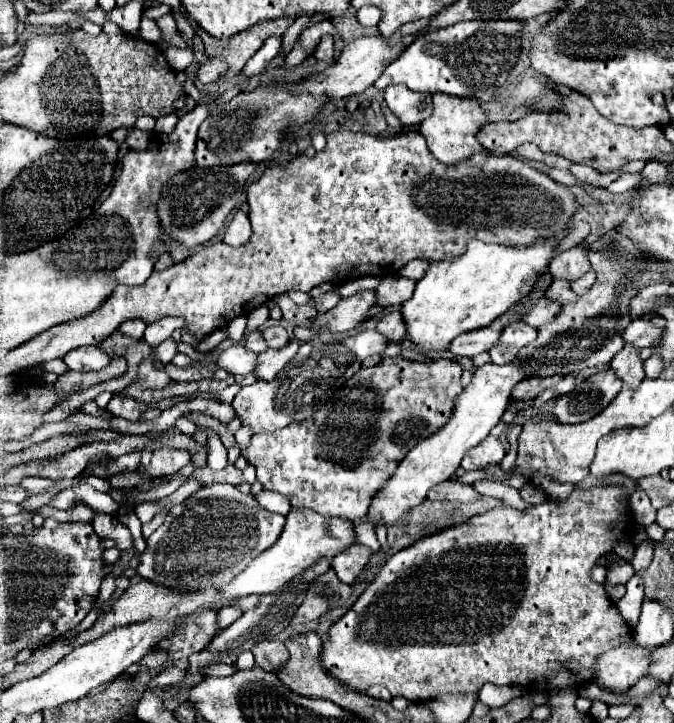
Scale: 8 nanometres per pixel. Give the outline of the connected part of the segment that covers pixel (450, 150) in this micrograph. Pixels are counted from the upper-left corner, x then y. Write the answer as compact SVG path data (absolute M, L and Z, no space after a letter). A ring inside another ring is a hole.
M434 94L432 100L434 100L434 112L428 120L424 120L420 124L420 132L424 134L424 138L428 142L428 150L436 160L440 160L446 166L454 166L454 164L470 158L472 154L486 152L486 148L476 138L476 134L488 122L488 116L480 108L478 102L454 98L454 96L448 96L448 94L446 96L444 94Z

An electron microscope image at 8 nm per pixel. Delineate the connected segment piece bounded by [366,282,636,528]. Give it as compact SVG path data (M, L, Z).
M596 282L586 296L580 296L578 302L562 306L558 318L538 330L538 338L534 344L520 350L518 358L510 364L486 364L476 370L472 382L464 392L458 396L458 406L450 422L438 430L438 434L424 438L418 442L400 462L398 470L390 476L390 480L374 494L366 522L376 526L390 526L396 524L408 510L418 506L430 488L440 482L452 478L456 468L470 448L482 442L488 432L500 422L514 384L530 378L530 376L566 376L578 374L586 368L596 368L600 364L610 364L614 354L624 348L622 330L632 322L628 314L628 300L636 294L634 288L610 286L604 282Z

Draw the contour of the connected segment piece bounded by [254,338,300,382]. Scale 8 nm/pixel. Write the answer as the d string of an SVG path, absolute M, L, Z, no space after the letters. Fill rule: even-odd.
M292 338L284 348L280 350L264 350L262 354L258 354L258 366L256 366L256 374L260 376L260 380L268 380L274 378L278 374L278 370L282 370L298 352L300 342L296 338Z

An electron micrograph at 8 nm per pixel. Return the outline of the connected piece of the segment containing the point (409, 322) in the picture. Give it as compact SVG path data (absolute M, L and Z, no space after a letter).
M542 238L530 248L472 240L462 256L432 262L424 278L416 284L414 296L402 304L408 340L424 350L448 350L456 336L488 326L494 318L518 302L526 290L530 290L524 280L534 280L538 270L548 268L554 248L556 244Z

